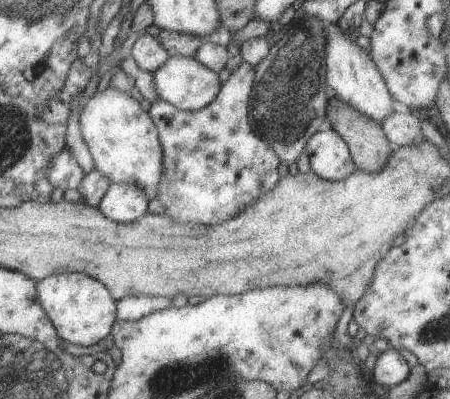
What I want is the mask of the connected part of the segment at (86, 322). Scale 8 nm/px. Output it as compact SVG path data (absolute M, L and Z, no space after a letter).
M82 272L54 274L37 282L37 290L41 304L65 343L88 347L101 343L102 339L113 333L113 327L119 320L118 302L108 287L97 278Z

